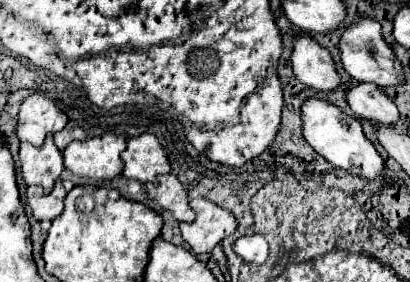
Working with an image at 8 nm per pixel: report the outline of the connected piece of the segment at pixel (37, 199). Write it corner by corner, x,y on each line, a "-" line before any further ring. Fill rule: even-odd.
58,180
50,194
44,194
42,186
28,186
26,198
28,198
28,206
32,208
32,214
36,220
54,220
64,208
66,190
62,182

